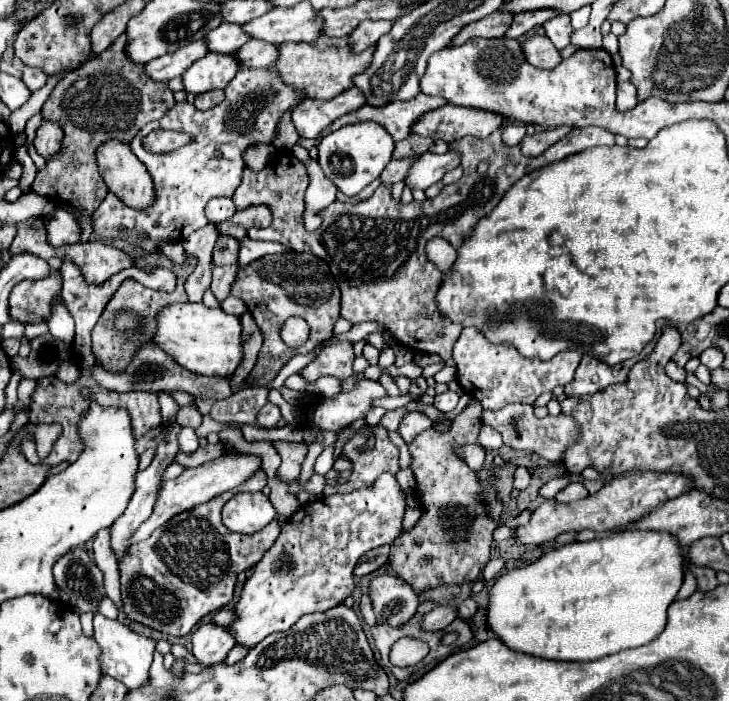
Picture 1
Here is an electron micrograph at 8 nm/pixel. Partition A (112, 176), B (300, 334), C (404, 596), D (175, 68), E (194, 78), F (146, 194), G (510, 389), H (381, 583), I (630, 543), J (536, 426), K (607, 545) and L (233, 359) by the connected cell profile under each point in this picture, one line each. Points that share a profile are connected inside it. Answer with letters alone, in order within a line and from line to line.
A F
B
C H
D
E
G
I K
J
L

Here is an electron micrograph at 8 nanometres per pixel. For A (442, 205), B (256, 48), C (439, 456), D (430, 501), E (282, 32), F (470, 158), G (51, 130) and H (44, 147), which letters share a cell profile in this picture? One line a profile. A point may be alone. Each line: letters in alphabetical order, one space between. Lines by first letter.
A F
B
C D
E
G H

